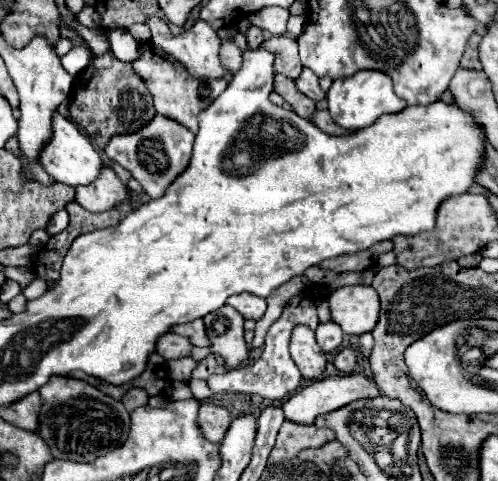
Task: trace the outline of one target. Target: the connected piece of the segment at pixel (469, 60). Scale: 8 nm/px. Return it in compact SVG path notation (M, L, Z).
M474 32L474 34L470 36L460 66L464 66L464 68L476 68L476 70L482 68L482 66L480 66L480 60L478 60L478 42L480 42L480 38L482 38L482 36L480 36L478 32Z

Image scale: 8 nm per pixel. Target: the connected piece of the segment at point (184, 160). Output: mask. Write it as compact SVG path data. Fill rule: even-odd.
M156 114L138 132L112 136L104 148L104 154L108 160L118 162L122 168L126 168L132 174L132 178L142 184L144 192L150 198L158 198L160 194L164 194L168 184L188 166L192 146L194 146L194 134L186 126L178 124L168 116Z

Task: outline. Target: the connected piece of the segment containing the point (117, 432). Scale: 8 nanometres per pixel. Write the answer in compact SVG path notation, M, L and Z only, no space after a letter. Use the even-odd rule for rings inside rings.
M52 376L40 390L38 436L50 446L52 456L60 460L92 462L98 456L118 448L128 438L130 414L120 400L110 398L86 380L70 376Z

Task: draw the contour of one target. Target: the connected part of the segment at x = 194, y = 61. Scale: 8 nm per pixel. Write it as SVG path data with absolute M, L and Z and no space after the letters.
M148 16L146 26L152 32L152 44L156 44L164 52L180 60L188 68L188 72L192 72L192 76L202 76L202 78L226 78L228 76L228 72L220 66L220 60L218 60L222 40L218 38L216 30L212 30L204 20L196 20L190 30L184 30L180 34L172 34L168 22L158 16Z

